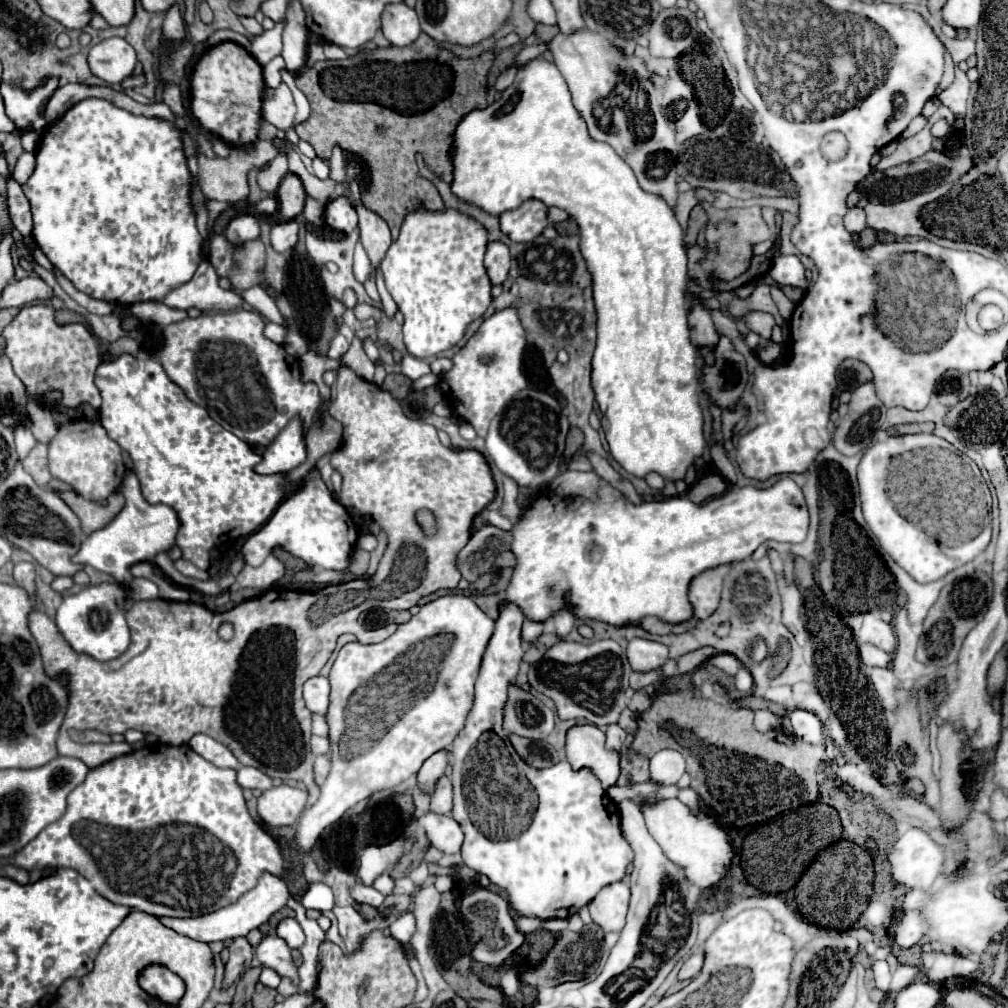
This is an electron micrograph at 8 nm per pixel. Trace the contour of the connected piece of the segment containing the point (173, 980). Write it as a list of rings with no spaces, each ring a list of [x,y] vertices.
[[[148,963],[138,973],[138,985],[148,997],[158,999],[160,1003],[170,1007],[178,1007],[186,993],[186,983],[182,981],[182,977],[160,963]]]

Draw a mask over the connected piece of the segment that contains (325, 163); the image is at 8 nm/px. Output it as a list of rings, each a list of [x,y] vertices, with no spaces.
[[[314,157],[314,175],[320,179],[326,179],[330,173],[330,161],[322,157]]]

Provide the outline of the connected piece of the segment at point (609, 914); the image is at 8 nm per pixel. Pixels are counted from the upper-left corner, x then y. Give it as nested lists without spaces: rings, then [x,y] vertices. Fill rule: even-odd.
[[[622,881],[610,883],[600,889],[600,893],[588,903],[594,923],[600,925],[604,931],[620,931],[620,927],[624,927],[628,899],[630,891],[628,885]]]

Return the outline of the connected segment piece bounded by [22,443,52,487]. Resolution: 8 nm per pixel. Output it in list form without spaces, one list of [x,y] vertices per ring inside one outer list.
[[[38,443],[36,449],[30,451],[30,455],[22,461],[22,467],[36,479],[36,483],[40,483],[42,487],[52,479],[50,469],[48,469],[48,449]]]

